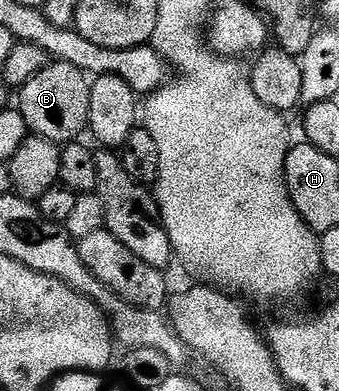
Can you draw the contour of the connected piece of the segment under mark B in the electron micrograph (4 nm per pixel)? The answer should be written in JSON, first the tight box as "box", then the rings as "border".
{"box":[20,60,90,144],"border":[[[59,60],[51,61],[28,84],[20,88],[22,103],[20,109],[27,127],[37,137],[46,138],[49,142],[65,144],[79,137],[81,130],[87,129],[90,117],[90,82],[87,75],[71,63]]]}

